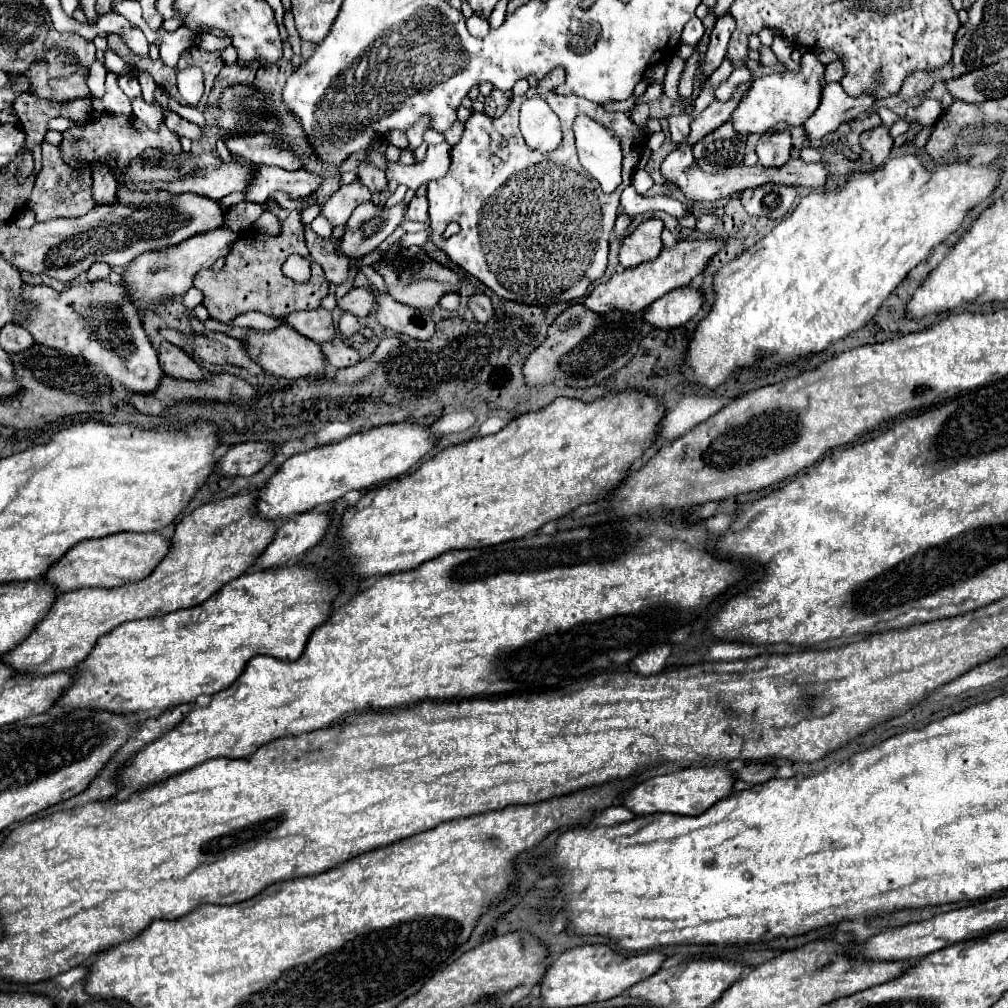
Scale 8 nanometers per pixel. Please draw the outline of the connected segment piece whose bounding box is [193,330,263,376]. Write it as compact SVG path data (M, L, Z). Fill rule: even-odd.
M205 330L203 334L193 332L193 354L195 358L207 364L233 364L233 366L247 368L255 376L263 374L263 368L255 364L245 352L243 342L229 338L225 334L217 334L209 330Z

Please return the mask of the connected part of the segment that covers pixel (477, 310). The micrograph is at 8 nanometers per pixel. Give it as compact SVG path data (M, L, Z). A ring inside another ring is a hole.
M475 292L475 294L469 296L469 308L471 308L475 320L479 320L479 322L487 322L493 316L491 300L483 292Z

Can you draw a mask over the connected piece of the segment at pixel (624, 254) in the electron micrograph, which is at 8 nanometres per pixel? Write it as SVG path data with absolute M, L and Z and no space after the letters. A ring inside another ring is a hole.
M647 218L629 236L625 236L621 240L621 250L619 250L621 266L633 268L639 266L641 262L655 260L655 256L659 256L659 250L663 248L661 230L663 222L659 218Z

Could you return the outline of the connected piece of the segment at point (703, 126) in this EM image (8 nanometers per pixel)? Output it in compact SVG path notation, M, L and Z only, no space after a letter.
M739 86L739 90L735 90L733 98L727 102L719 102L713 100L699 116L693 118L691 122L691 134L689 134L689 144L697 144L705 134L709 134L711 130L717 130L717 126L721 126L723 122L727 122L739 102L739 98L743 98L743 94L749 90L749 86Z

